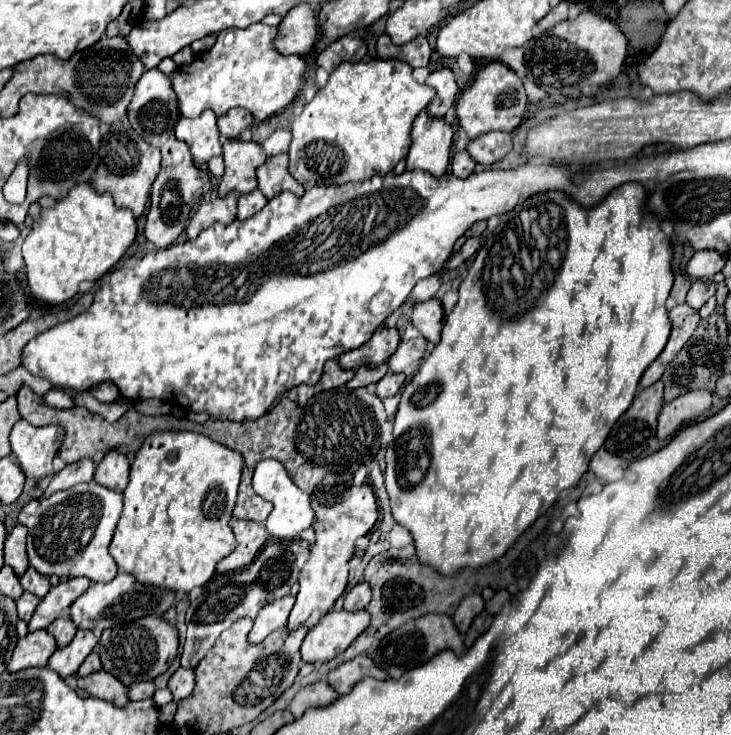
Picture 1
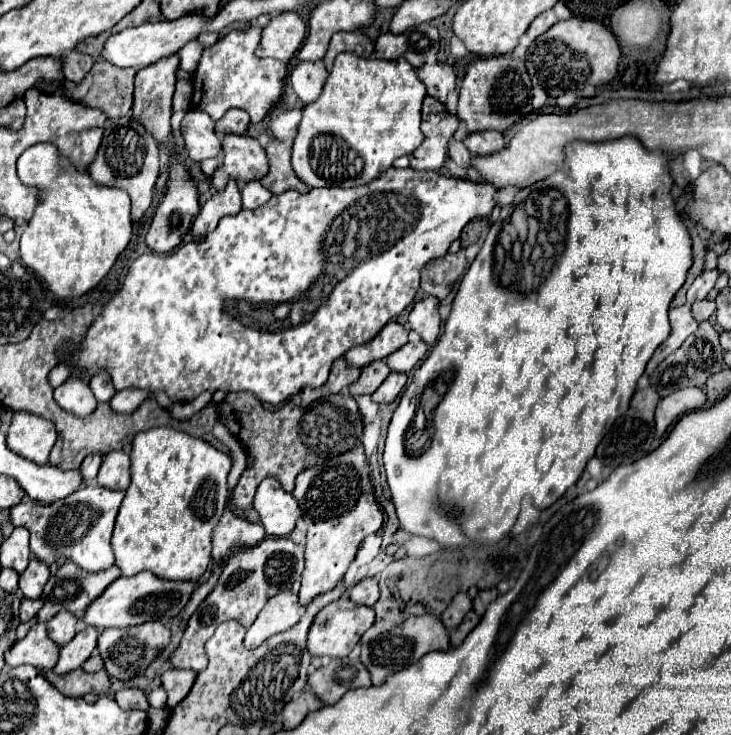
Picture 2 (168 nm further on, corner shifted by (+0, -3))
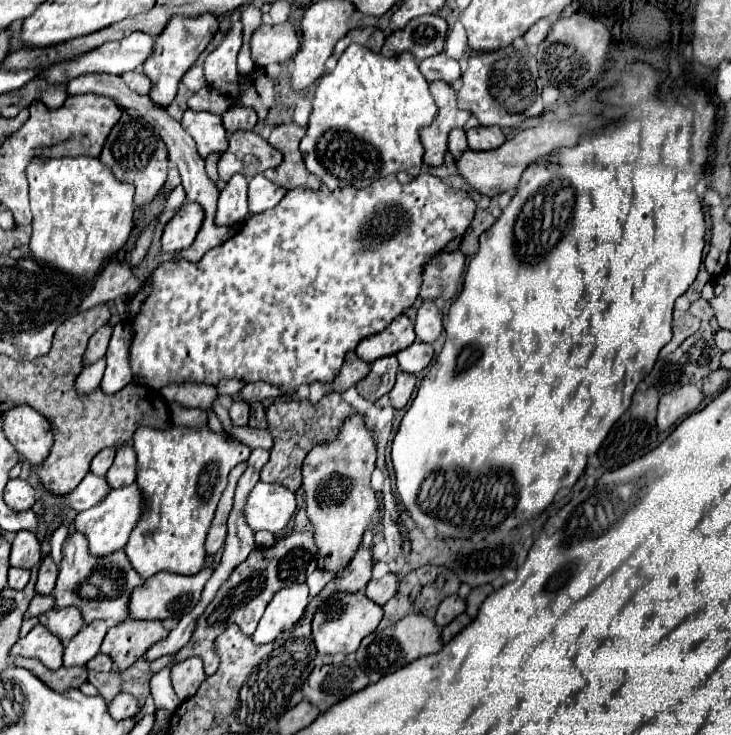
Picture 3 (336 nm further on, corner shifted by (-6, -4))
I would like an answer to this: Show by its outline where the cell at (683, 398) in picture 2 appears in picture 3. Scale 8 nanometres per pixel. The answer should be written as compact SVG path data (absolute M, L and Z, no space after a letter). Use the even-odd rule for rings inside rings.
M685 384L683 388L677 388L675 392L663 394L659 402L659 414L657 414L657 428L669 430L673 424L683 420L685 416L693 414L697 406L701 404L703 394L695 384Z

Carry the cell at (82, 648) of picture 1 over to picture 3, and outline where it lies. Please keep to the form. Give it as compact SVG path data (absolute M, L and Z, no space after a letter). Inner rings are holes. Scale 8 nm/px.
M95 620L85 628L81 628L79 634L75 634L65 648L63 666L65 668L85 666L93 656L99 654L105 634L107 634L107 624L103 620Z

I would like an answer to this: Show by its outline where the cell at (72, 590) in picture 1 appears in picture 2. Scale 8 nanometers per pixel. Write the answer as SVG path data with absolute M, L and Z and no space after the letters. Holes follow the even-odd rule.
M65 563L59 567L59 571L47 581L45 589L43 589L43 595L41 599L45 601L43 609L37 613L37 621L39 623L47 623L53 615L57 615L59 611L69 611L73 615L83 615L83 611L87 609L87 605L97 599L101 595L101 591L105 591L105 587L115 581L117 577L121 575L121 571L117 567L111 567L111 569L105 569L105 571L99 571L99 573L87 573L83 569L79 569L77 565L73 563Z

